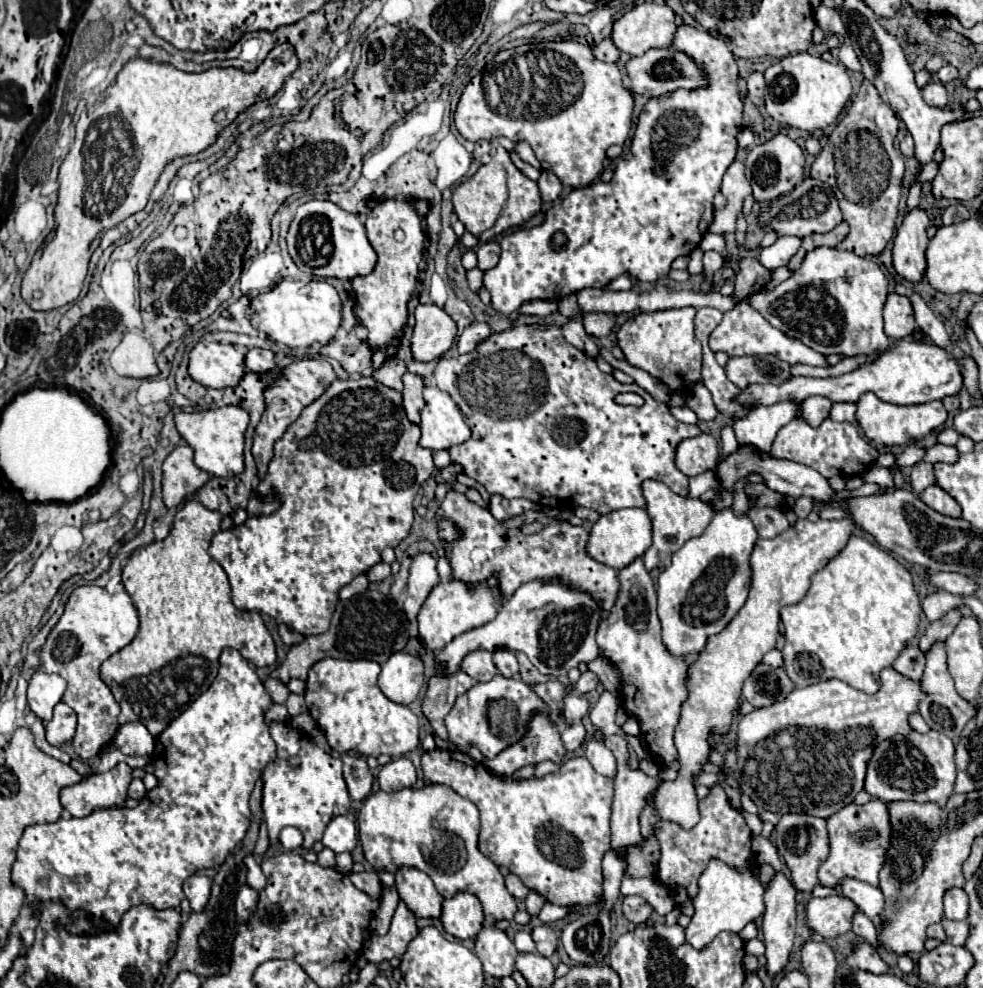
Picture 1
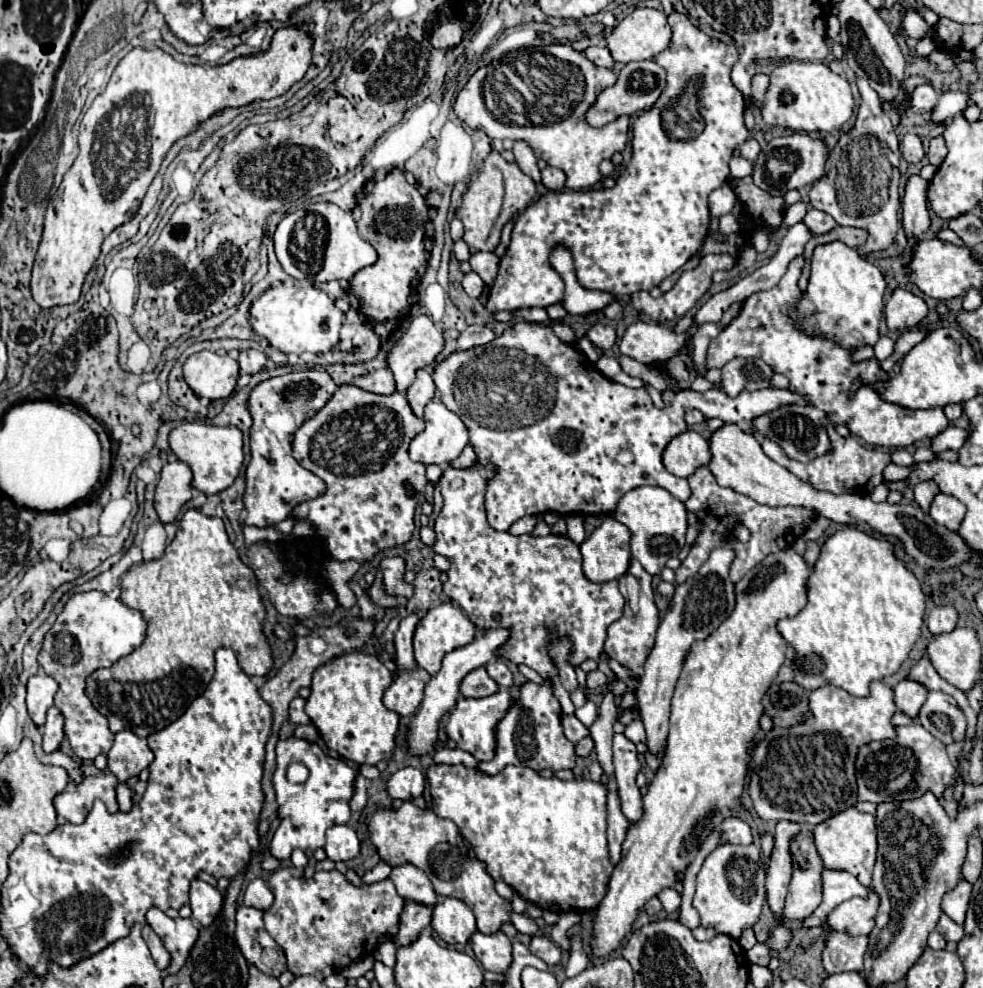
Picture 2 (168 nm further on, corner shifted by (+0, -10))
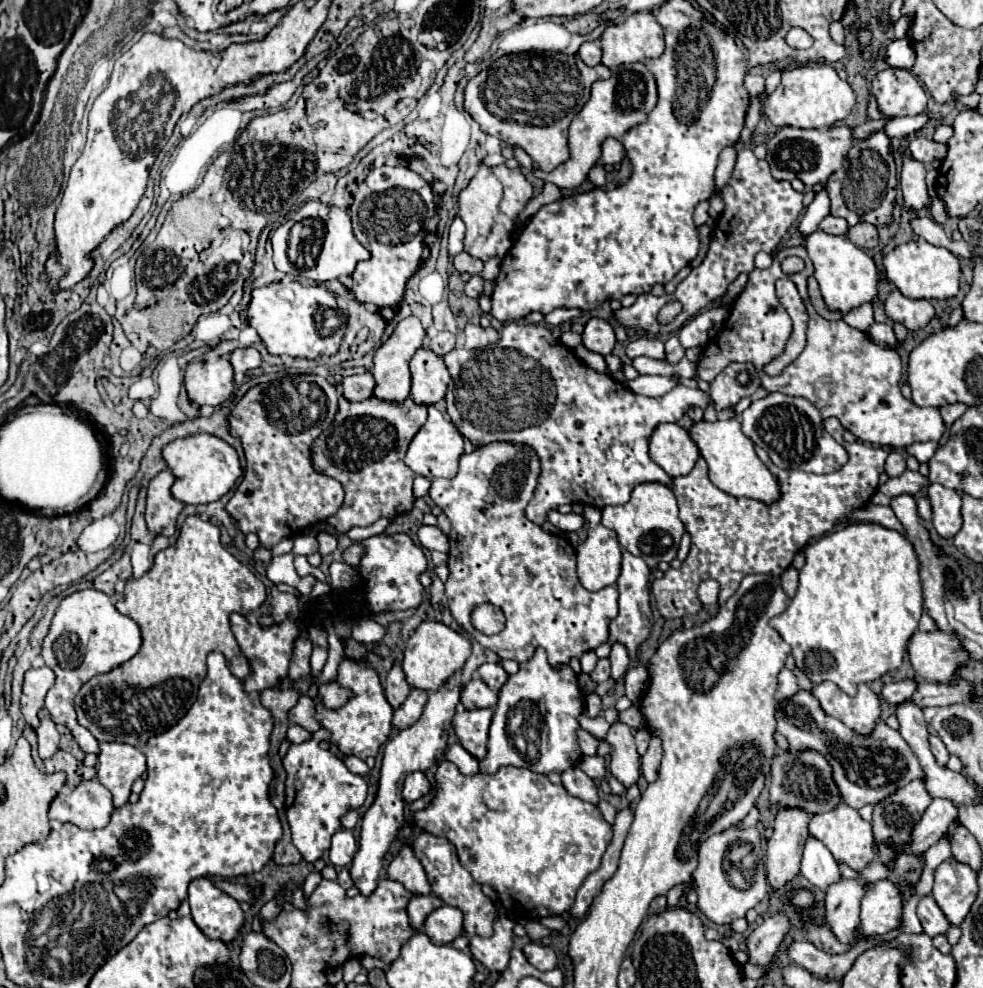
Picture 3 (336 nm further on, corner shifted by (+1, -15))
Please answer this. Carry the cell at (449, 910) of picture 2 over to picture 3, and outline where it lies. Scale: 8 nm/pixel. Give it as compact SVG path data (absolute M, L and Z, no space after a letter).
M441 906L433 910L425 920L425 934L433 944L451 944L463 934L463 912L453 906Z

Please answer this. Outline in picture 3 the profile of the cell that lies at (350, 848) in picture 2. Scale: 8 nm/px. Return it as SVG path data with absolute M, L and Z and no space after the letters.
M343 828L343 830L333 834L333 838L331 838L331 854L329 854L333 866L337 866L337 868L349 866L355 852L357 852L357 842L355 842L355 836L353 836L351 830Z

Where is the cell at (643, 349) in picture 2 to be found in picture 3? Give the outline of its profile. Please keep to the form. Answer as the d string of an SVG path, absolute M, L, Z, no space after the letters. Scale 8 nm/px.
M641 336L637 340L627 342L625 346L625 354L629 356L629 360L637 358L637 356L647 356L647 358L657 358L657 360L665 360L665 344L661 338L649 338L649 336Z

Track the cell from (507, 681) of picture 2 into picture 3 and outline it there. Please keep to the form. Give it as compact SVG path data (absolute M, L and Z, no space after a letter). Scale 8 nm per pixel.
M483 664L483 666L479 666L477 672L479 672L481 680L495 692L499 692L509 678L509 674L503 670L501 664Z

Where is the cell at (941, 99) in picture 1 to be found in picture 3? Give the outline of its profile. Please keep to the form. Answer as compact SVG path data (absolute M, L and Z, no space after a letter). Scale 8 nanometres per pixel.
M887 68L873 78L873 96L887 118L917 116L927 108L927 94L909 70Z

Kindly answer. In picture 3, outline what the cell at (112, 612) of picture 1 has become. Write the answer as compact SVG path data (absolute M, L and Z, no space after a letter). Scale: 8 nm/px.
M81 590L61 600L41 650L45 666L49 666L57 676L55 686L47 692L45 708L51 712L55 724L63 724L71 730L75 742L85 754L97 754L99 742L87 728L83 728L77 722L75 712L77 692L89 678L109 672L127 662L129 658L133 658L139 652L139 648L141 648L141 630L137 622L131 620L129 616L119 614L107 594L99 590Z

